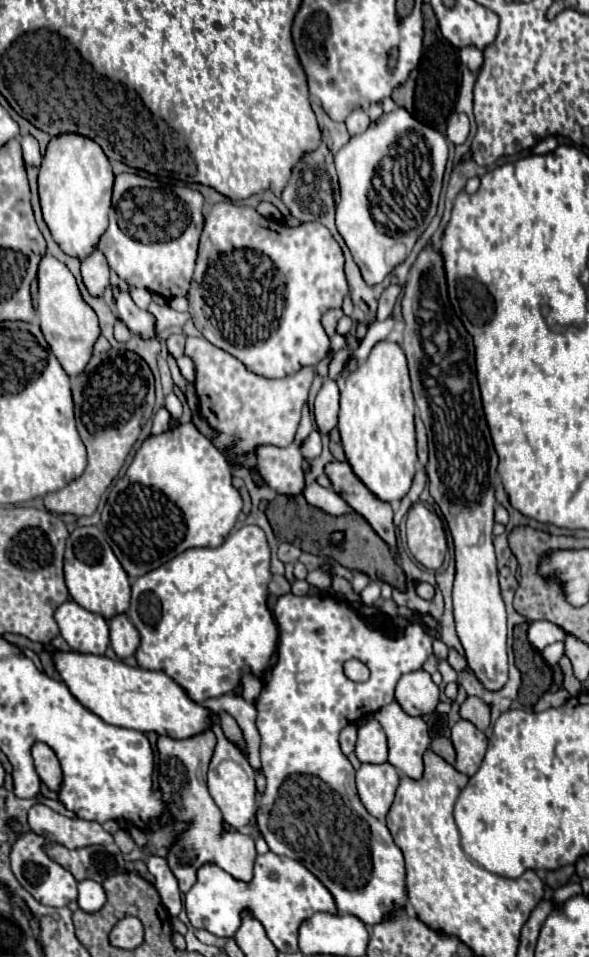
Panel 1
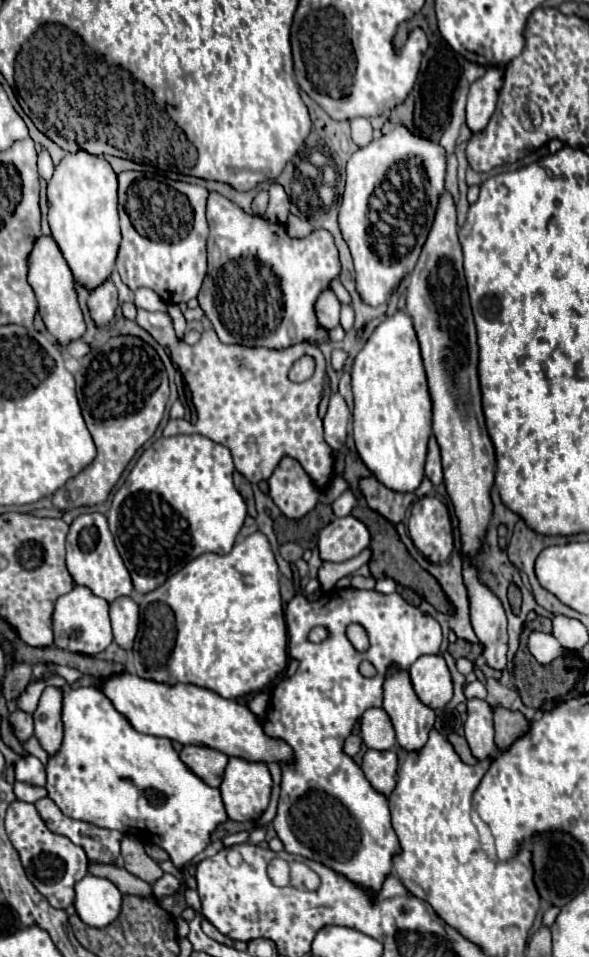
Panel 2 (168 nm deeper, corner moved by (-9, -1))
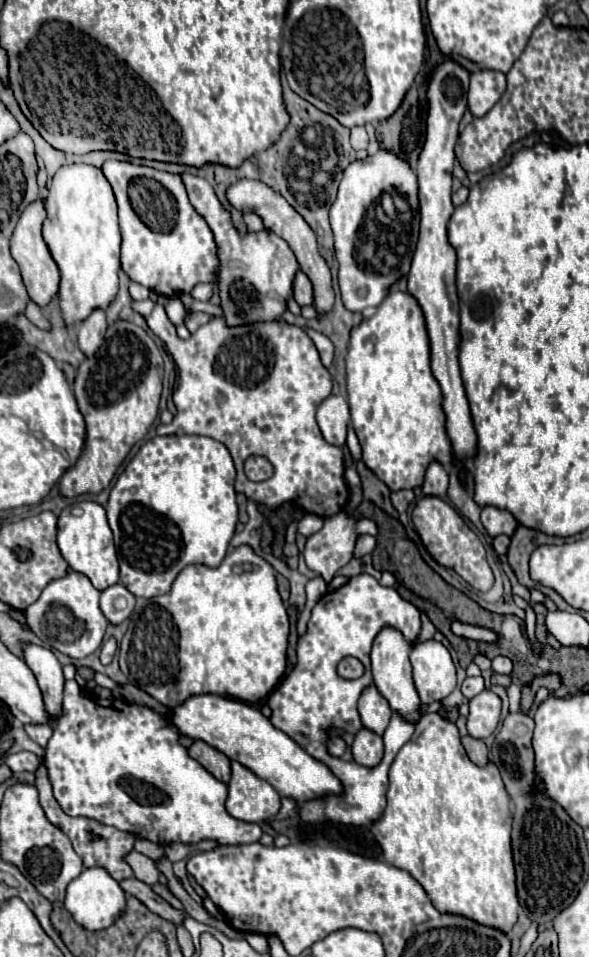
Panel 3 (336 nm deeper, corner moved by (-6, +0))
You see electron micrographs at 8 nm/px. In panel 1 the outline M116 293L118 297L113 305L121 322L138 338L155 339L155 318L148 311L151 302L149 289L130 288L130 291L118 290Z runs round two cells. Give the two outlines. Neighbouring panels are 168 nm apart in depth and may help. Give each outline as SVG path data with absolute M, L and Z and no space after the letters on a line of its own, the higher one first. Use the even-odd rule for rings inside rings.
M130 288L129 291L134 304L141 310L148 310L151 302L151 292L149 289L143 288Z
M116 291L118 297L113 302L121 322L125 323L133 335L142 340L155 339L155 318L148 310L141 310L134 304L129 291Z

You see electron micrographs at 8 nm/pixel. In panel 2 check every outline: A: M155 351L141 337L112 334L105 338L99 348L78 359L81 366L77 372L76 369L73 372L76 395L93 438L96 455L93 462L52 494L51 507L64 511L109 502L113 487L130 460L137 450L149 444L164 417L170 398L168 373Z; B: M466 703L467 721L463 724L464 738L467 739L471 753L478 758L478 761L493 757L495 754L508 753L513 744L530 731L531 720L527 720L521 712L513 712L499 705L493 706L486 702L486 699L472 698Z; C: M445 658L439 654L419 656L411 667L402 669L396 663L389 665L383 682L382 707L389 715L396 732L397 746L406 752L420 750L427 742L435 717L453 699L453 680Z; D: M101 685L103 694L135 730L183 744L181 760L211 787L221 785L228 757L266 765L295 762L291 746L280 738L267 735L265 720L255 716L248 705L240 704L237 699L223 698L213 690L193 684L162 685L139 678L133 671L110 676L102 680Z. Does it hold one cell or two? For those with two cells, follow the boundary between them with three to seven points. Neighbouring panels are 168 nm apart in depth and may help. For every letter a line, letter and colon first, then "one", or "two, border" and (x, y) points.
A: one
B: two, border (494, 706), (493, 740), (497, 753)
C: two, border (408, 669), (410, 681), (416, 695), (437, 712)
D: two, border (184, 746), (187, 744), (206, 746), (218, 749), (228, 756)

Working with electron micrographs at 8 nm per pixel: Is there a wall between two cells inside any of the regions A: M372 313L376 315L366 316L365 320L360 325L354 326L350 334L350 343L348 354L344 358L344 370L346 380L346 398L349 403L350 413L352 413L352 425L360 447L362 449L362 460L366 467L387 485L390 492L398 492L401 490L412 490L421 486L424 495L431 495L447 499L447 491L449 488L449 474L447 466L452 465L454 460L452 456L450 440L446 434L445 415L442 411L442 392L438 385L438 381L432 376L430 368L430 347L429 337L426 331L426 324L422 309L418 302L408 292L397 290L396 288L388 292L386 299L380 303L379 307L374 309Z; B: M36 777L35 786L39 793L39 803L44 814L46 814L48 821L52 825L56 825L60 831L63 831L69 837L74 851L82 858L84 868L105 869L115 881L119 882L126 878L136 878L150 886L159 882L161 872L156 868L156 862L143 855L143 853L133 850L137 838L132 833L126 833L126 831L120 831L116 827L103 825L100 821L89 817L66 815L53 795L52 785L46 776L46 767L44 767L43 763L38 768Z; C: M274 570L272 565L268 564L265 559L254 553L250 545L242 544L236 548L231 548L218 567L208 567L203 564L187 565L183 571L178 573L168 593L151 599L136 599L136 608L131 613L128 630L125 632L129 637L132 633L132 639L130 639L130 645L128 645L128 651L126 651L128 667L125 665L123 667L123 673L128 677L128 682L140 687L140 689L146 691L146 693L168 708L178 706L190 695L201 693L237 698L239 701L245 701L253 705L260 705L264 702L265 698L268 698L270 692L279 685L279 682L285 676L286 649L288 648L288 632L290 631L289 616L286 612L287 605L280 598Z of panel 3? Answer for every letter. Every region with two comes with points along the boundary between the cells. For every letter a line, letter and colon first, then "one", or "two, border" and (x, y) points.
A: two, border (445, 467), (435, 458), (426, 467), (421, 486)
B: two, border (132, 850), (124, 856), (124, 861), (130, 867), (133, 877)
C: one

